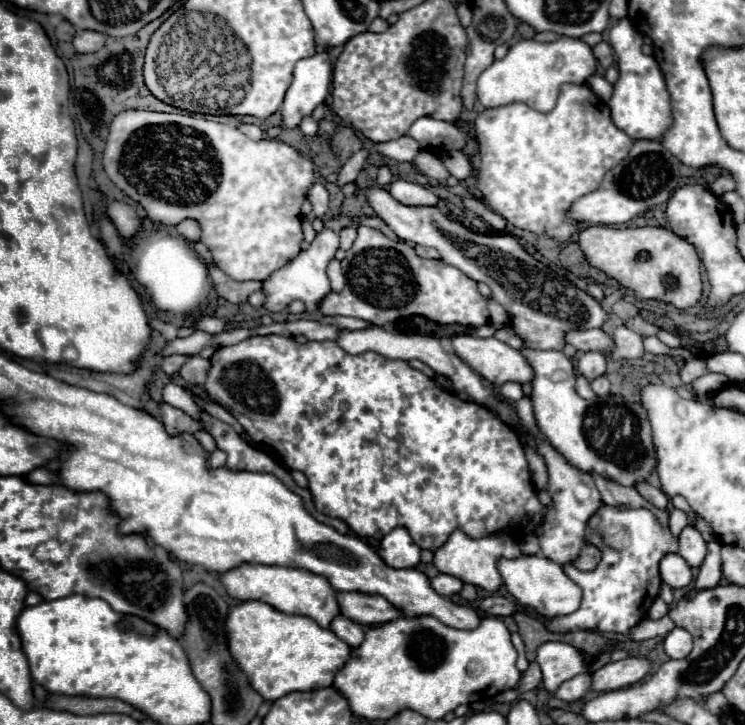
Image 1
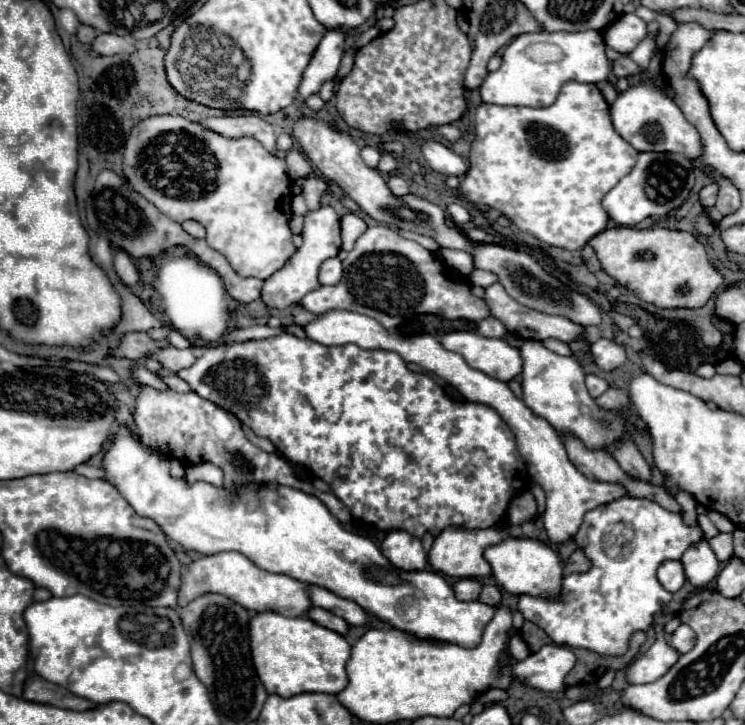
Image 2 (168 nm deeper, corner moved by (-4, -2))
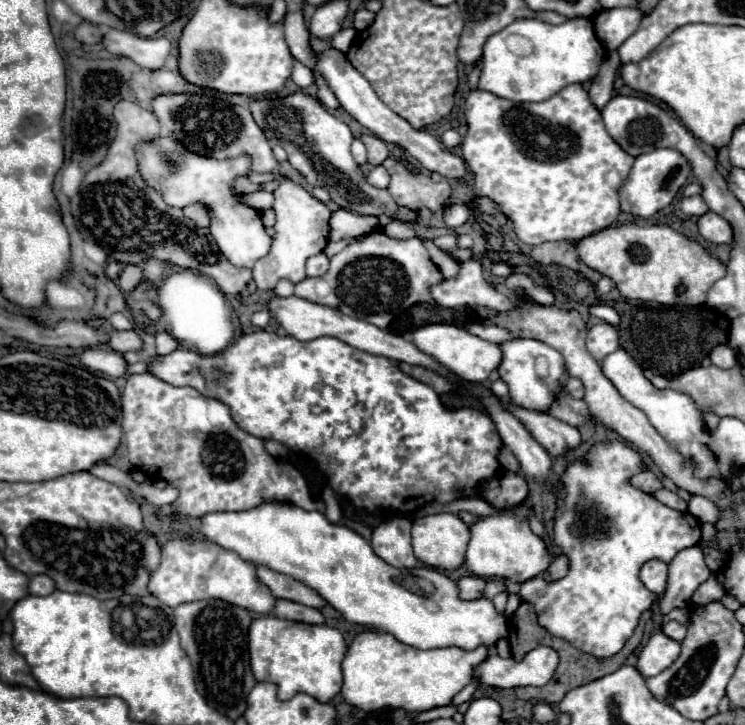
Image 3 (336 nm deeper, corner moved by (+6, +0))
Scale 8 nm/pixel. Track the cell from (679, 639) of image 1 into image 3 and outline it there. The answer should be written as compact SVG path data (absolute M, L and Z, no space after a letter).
M672 620L672 622L668 622L668 624L662 626L662 632L664 632L668 638L672 638L672 640L682 642L684 636L686 636L686 626L680 624L680 622L674 622L674 620Z

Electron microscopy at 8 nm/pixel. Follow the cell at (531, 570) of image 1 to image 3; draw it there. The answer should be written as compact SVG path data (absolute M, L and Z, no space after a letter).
M514 506L502 510L500 516L480 518L470 526L472 538L466 550L466 566L472 574L480 578L504 578L510 582L526 582L548 570L552 556L540 536L532 534L528 526L528 510L524 506Z

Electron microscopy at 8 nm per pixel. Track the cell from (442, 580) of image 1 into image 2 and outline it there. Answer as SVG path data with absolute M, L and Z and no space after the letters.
M464 578L454 584L454 592L458 600L478 600L480 590L482 590L482 584L474 578Z

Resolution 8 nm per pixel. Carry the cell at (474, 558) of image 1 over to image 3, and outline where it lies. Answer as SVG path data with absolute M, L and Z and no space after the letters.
M434 514L416 518L412 524L412 548L418 560L422 560L430 568L440 570L456 570L464 564L466 546L470 542L470 528L456 514Z

